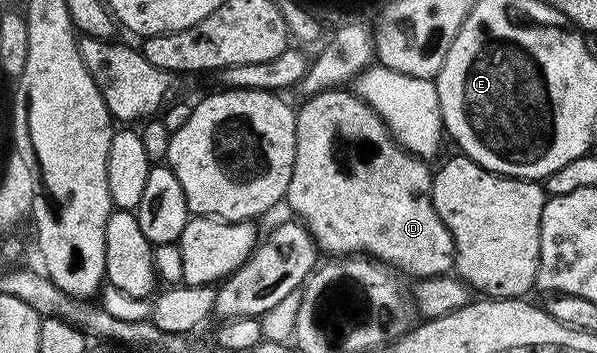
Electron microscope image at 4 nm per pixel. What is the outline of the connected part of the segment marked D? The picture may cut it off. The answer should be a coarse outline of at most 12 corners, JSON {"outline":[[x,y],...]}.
{"outline":[[347,88],[296,109],[286,205],[321,254],[456,263],[427,160]]}

